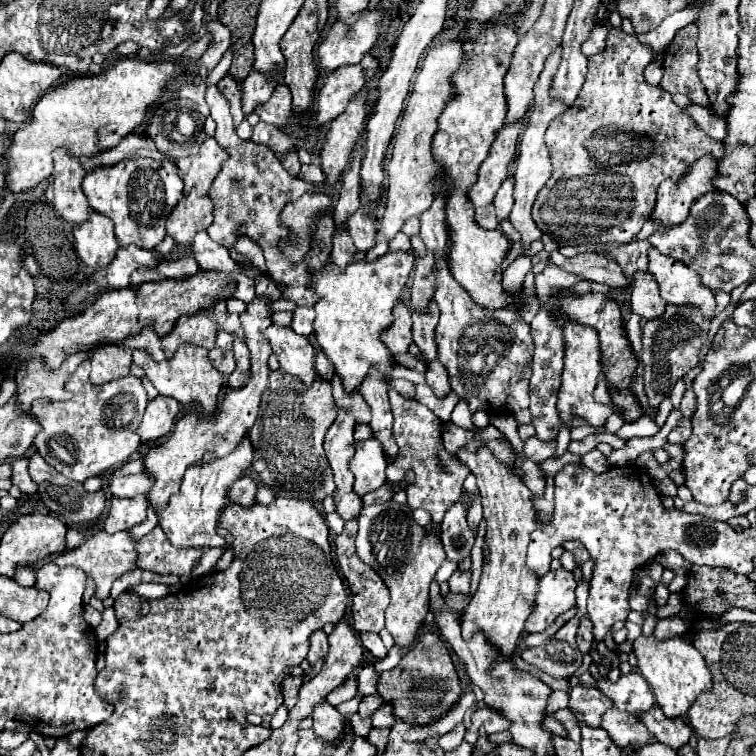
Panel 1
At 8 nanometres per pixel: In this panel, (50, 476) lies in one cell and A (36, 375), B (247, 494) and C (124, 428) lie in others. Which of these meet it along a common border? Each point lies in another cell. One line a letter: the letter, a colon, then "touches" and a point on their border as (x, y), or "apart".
A: apart
B: apart
C: touches (55, 469)

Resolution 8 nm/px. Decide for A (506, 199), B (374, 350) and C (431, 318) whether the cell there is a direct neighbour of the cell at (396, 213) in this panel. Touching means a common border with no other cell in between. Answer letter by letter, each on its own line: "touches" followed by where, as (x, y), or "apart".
A: apart
B: touches (376, 259)
C: apart

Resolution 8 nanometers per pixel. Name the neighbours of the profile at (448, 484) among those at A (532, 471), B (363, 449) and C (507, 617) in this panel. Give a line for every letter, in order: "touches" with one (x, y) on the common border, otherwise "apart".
A: apart
B: touches (385, 471)
C: touches (465, 464)

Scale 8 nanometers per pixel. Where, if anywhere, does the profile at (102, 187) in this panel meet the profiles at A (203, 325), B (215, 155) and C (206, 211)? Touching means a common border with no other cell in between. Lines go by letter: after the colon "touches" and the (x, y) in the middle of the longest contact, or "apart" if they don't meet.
A: apart
B: touches (180, 177)
C: touches (170, 213)

